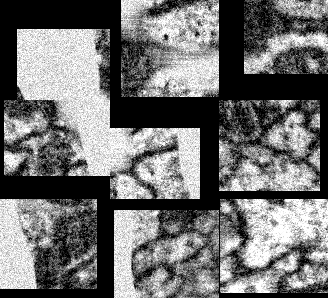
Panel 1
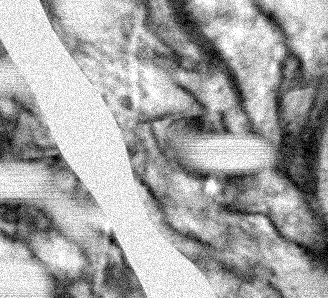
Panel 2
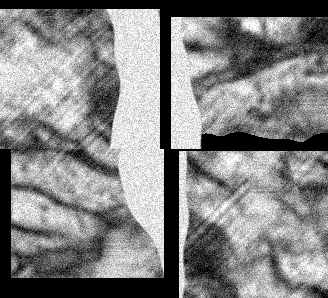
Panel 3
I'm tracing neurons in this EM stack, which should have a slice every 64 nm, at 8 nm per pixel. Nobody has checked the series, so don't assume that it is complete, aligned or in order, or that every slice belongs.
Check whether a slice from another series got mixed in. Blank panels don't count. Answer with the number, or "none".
none

